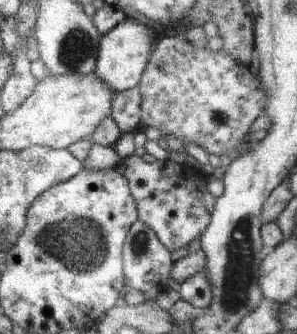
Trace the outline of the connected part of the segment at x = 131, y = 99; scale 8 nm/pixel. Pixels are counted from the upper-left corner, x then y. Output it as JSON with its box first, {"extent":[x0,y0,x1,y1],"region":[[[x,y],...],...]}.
{"extent":[112,86,142,135],"region":[[[138,86],[117,93],[112,100],[112,119],[116,121],[121,135],[142,129],[140,119],[140,89]]]}

